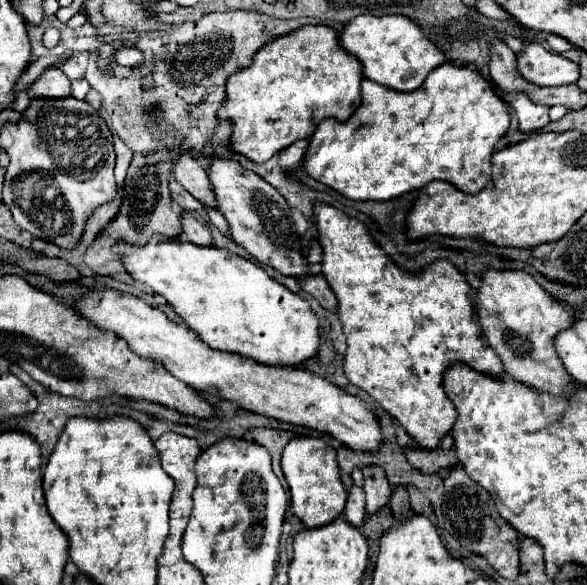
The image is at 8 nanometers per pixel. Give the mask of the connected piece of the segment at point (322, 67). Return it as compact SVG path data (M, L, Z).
M304 25L266 43L254 55L254 63L250 67L230 75L226 81L226 101L224 107L218 109L218 119L232 125L232 137L228 145L234 153L244 155L252 163L264 163L294 141L308 139L320 121L330 117L340 123L348 121L360 105L360 81L362 65L340 47L334 29L326 25Z

